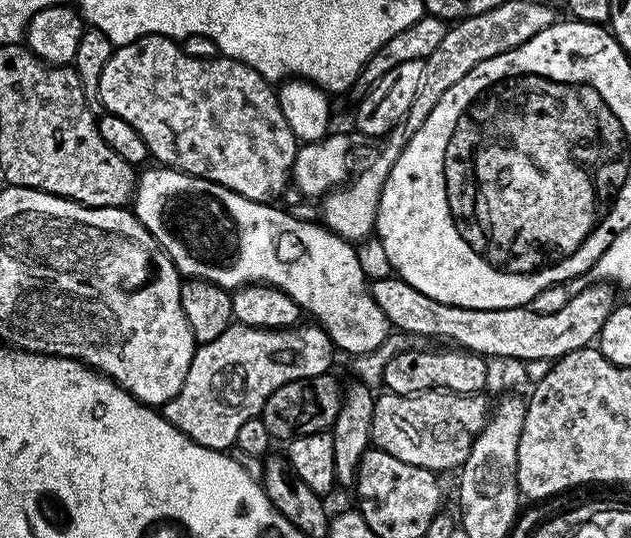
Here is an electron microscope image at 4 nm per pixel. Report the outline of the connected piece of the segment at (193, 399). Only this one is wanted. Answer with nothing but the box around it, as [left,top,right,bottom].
[161,323,330,450]

